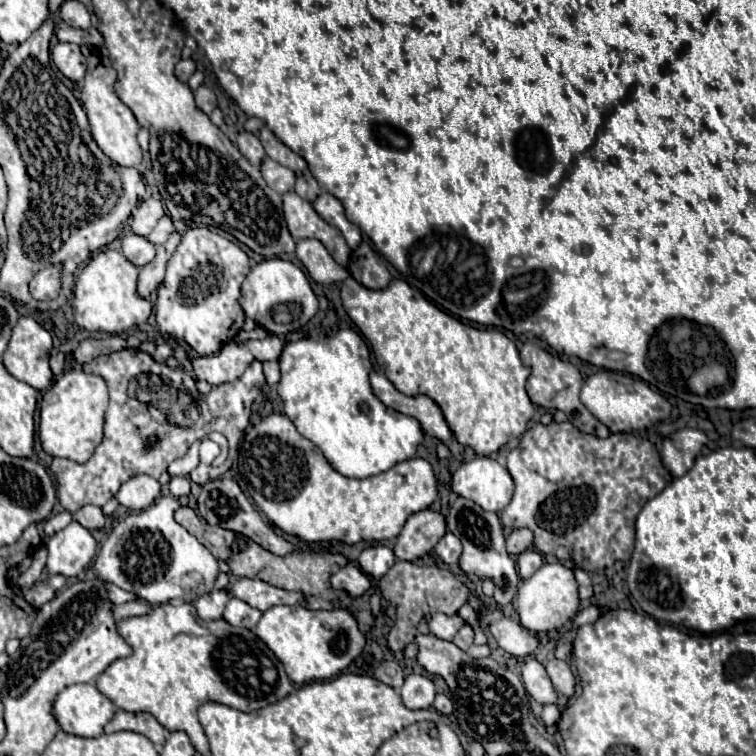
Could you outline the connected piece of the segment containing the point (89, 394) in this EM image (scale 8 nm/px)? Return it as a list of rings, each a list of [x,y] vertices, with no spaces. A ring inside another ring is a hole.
[[[69,370],[43,394],[39,440],[47,454],[69,458],[73,462],[87,462],[103,438],[105,410],[109,404],[107,384],[101,376],[85,374],[83,370]]]

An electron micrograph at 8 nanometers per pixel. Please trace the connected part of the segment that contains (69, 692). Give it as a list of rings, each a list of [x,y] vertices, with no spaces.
[[[87,682],[67,686],[59,692],[53,712],[61,730],[75,736],[97,738],[103,734],[105,724],[113,718],[115,706],[93,682]]]

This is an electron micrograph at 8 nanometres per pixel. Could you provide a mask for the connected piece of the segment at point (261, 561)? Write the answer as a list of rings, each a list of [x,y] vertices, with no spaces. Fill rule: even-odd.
[[[219,530],[213,534],[213,542],[209,540],[205,546],[209,548],[209,552],[215,558],[221,558],[229,564],[231,572],[239,578],[259,578],[271,586],[283,588],[283,590],[293,590],[293,592],[301,592],[305,596],[303,606],[309,610],[347,610],[355,616],[355,620],[359,622],[359,630],[367,632],[373,624],[373,616],[371,616],[371,608],[369,608],[369,600],[367,598],[349,598],[347,594],[337,594],[331,588],[331,574],[337,570],[337,566],[341,566],[341,562],[345,560],[341,554],[309,554],[309,552],[295,552],[289,554],[285,558],[275,556],[267,550],[261,550],[259,546],[255,546],[253,540],[247,540],[241,534],[233,534],[233,532],[225,532]],[[221,532],[221,538],[219,538]],[[333,560],[333,566],[331,566]]]

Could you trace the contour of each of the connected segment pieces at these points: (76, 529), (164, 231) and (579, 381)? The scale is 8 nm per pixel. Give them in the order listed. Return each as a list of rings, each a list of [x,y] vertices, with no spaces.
[[[71,522],[47,540],[47,570],[49,574],[61,574],[65,578],[79,576],[93,560],[97,542],[79,522]]]
[[[163,216],[161,220],[159,220],[159,224],[155,226],[155,230],[147,236],[153,244],[161,244],[161,242],[165,242],[167,238],[169,238],[169,234],[173,234],[175,232],[175,226],[173,226],[173,222],[171,222],[171,218],[169,216]]]
[[[525,344],[519,350],[519,354],[521,354],[521,362],[531,370],[531,376],[527,380],[527,394],[529,394],[533,404],[543,406],[545,410],[563,410],[567,414],[569,422],[585,434],[593,434],[593,436],[599,436],[599,438],[609,436],[607,426],[601,424],[597,418],[593,418],[593,414],[589,414],[589,410],[585,410],[585,406],[581,406],[579,392],[581,392],[581,386],[583,386],[583,378],[573,364],[551,356],[545,348],[535,346],[535,344]]]

